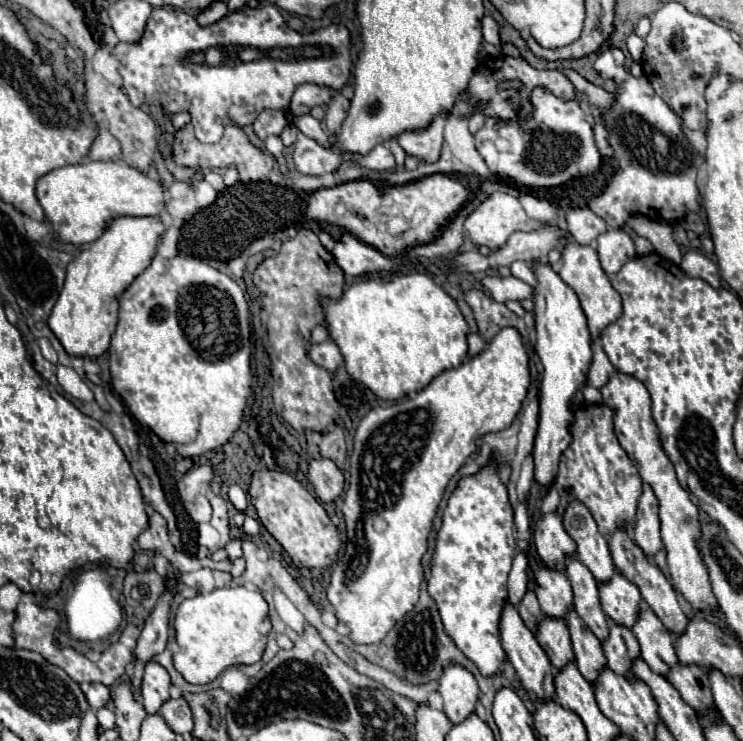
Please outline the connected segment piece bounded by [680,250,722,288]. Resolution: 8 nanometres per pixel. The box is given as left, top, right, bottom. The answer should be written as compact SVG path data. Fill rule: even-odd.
M688 250L682 258L680 268L692 276L692 278L702 278L704 282L708 282L712 288L720 288L720 272L718 266L700 250Z

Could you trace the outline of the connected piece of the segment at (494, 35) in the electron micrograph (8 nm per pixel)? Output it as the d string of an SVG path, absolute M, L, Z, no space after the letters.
M484 16L482 18L482 34L484 34L484 40L498 46L500 44L500 38L498 38L498 24L492 16Z

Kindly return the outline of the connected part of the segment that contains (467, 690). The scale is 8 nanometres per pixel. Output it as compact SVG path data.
M450 662L444 666L438 678L438 692L444 700L444 712L450 722L462 722L470 712L474 712L478 700L476 678L460 664Z

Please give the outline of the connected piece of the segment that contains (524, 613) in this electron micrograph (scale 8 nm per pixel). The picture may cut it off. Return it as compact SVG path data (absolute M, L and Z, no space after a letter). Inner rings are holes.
M530 588L522 596L522 600L518 604L518 612L520 612L524 624L534 632L538 620L542 618L542 610L540 610L540 604L538 604L538 600L536 600L536 596L534 596L534 592Z

